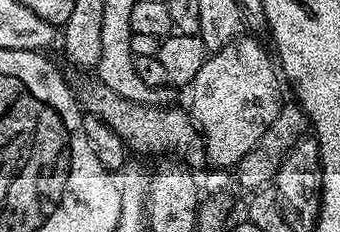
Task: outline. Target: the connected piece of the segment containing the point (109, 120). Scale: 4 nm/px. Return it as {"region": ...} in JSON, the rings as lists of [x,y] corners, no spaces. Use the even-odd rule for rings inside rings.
{"region":[[[98,80],[91,81],[82,83],[80,90],[78,86],[79,105],[87,113],[101,118],[107,126],[114,128],[129,151],[137,150],[140,154],[168,153],[164,155],[175,156],[192,168],[205,165],[204,140],[187,109],[167,110],[164,106],[144,106],[143,101],[131,102],[118,96],[118,92],[110,92],[106,84]]]}

